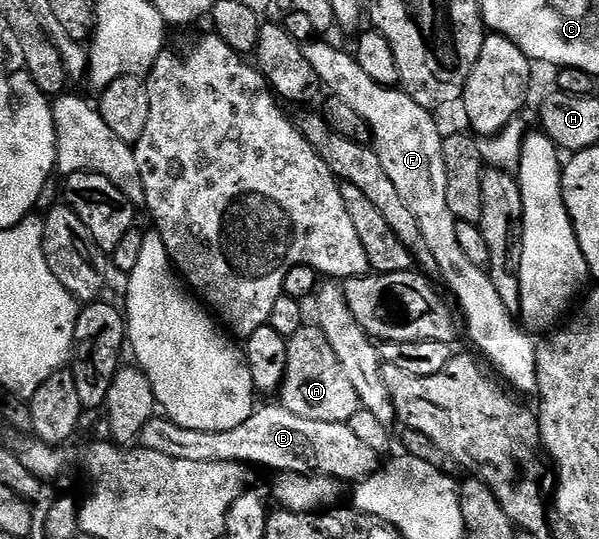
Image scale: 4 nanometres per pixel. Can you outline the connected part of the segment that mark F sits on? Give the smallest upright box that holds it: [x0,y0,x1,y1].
[304,41,538,394]

